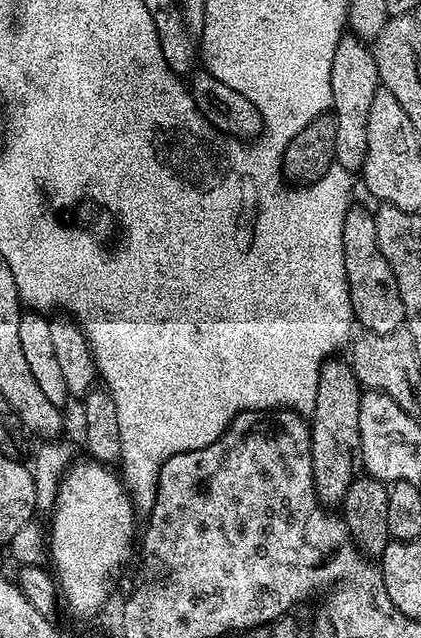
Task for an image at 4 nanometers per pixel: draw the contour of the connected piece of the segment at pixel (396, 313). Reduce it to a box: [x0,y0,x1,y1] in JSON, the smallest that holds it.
[343,206,405,336]

